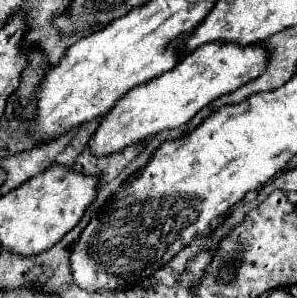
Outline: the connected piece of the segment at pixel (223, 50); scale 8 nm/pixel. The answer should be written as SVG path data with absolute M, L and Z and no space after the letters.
M205 43L187 53L171 71L131 89L117 105L101 119L95 135L89 139L91 155L107 157L129 145L141 143L165 129L185 125L197 111L221 95L239 89L265 71L267 49L261 45L241 47L235 43Z

